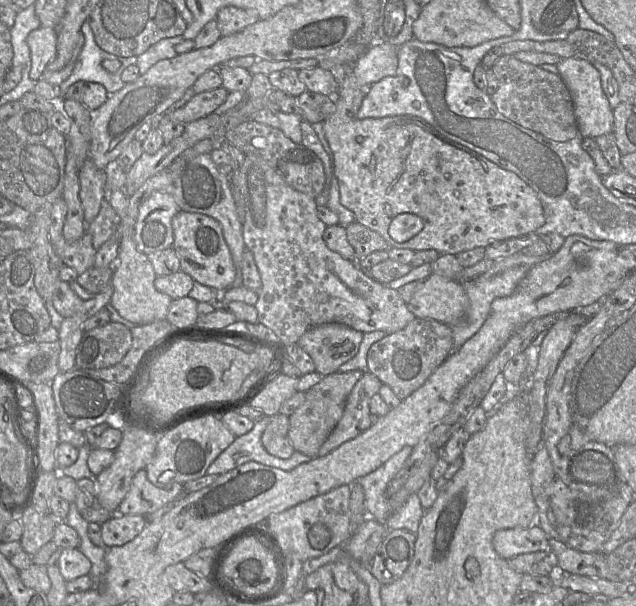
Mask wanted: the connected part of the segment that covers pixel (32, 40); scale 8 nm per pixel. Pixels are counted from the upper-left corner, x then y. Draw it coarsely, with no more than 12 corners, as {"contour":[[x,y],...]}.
{"contour":[[40,26],[26,41],[29,77],[37,82],[55,55],[55,28]]}

